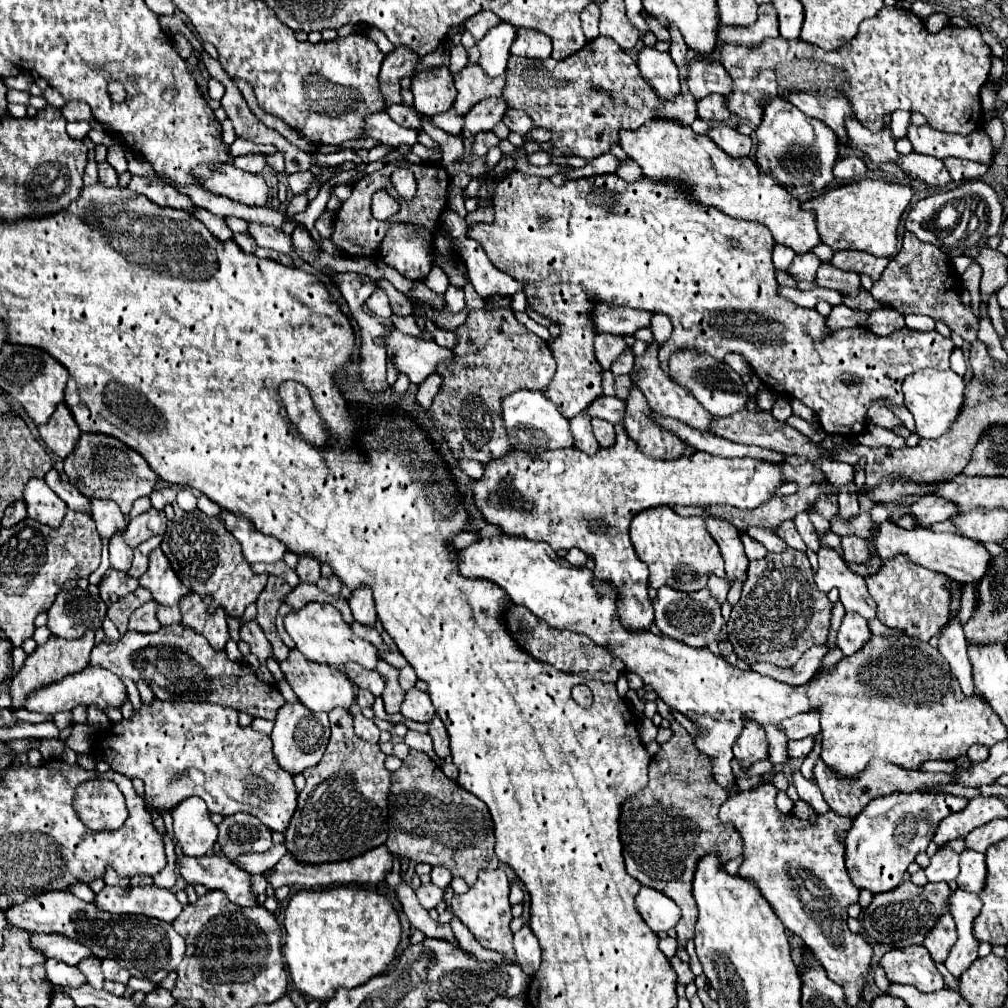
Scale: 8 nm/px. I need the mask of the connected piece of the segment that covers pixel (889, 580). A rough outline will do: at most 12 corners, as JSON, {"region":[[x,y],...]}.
{"region":[[900,553],[866,579],[886,627],[928,643],[950,579]]}

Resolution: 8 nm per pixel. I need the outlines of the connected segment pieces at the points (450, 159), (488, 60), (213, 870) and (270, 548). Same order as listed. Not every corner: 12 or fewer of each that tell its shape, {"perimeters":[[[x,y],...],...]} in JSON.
{"perimeters":[[[424,117],[422,129],[440,143],[440,165],[450,173],[470,177],[484,173],[484,157],[468,163],[462,139]],[[492,27],[476,47],[486,75],[506,71],[514,31]],[[182,857],[190,885],[256,907],[252,875],[226,857]],[[222,511],[226,529],[240,541],[248,563],[276,563],[282,541],[262,535],[246,519]]]}

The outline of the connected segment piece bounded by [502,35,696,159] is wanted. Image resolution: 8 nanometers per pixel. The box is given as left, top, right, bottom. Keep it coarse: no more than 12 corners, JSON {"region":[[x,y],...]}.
{"region":[[610,37],[574,55],[510,55],[506,103],[594,159],[696,99],[654,95]]}

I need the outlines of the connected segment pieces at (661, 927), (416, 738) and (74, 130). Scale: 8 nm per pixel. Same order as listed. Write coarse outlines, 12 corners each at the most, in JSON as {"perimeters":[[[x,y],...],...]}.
{"perimeters":[[[642,887],[636,907],[652,931],[670,931],[680,907],[662,891]],[[408,731],[404,743],[438,759],[428,733]],[[68,123],[68,135],[84,139],[90,131],[88,123]]]}

